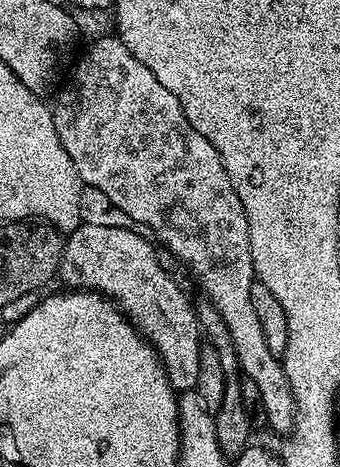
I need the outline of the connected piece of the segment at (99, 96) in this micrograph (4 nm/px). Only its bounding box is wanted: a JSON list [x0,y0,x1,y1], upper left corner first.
[53,36,295,436]

